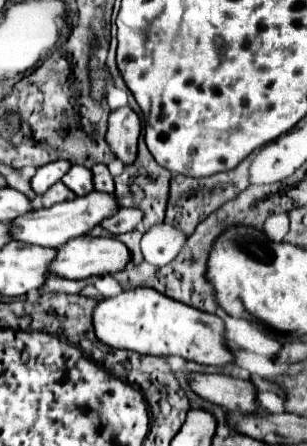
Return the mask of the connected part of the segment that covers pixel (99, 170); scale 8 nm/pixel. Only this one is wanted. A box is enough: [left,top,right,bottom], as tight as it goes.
[91,165,115,193]

